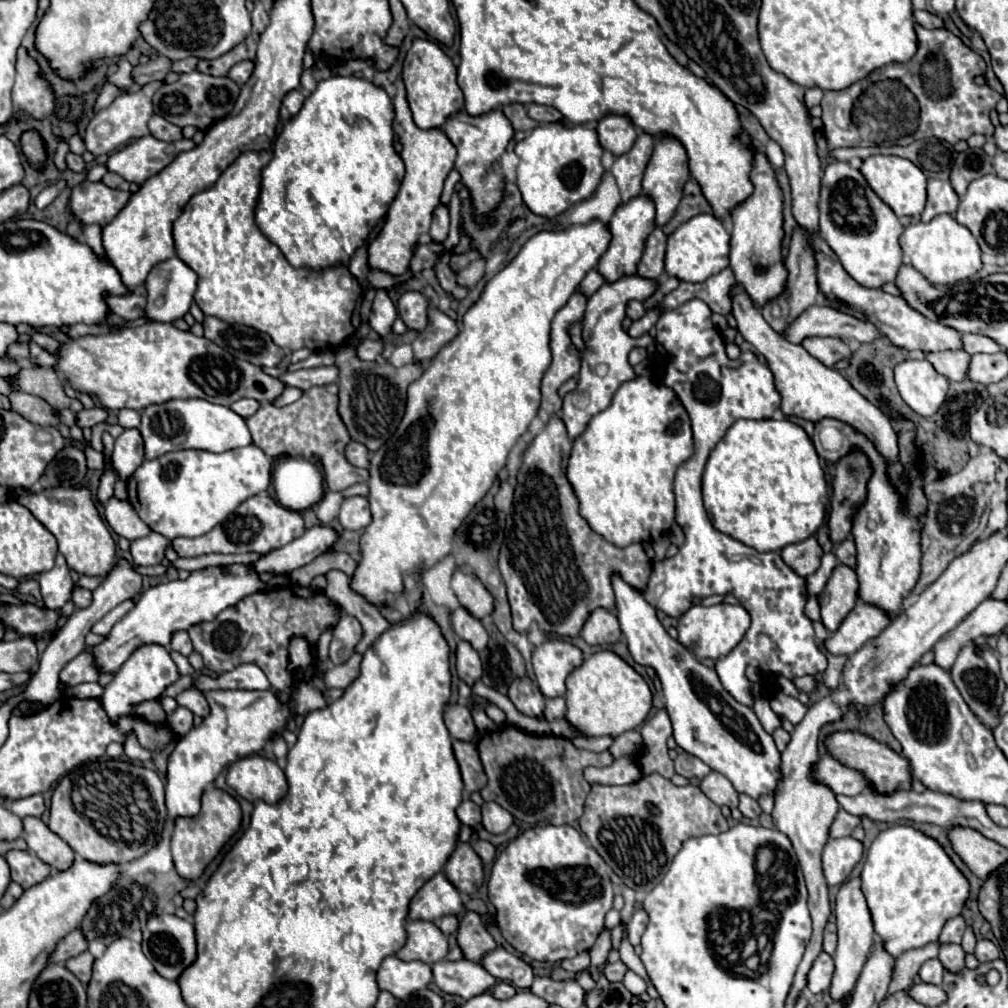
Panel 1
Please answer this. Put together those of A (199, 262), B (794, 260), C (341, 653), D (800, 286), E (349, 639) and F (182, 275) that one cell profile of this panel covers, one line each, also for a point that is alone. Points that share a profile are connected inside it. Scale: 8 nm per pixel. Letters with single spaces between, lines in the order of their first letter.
A
B D
C E
F

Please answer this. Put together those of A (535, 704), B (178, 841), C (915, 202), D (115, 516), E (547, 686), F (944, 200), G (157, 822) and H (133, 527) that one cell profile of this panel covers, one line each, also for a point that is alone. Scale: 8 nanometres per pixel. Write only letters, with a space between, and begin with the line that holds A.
A
B
C
D H
E
F
G

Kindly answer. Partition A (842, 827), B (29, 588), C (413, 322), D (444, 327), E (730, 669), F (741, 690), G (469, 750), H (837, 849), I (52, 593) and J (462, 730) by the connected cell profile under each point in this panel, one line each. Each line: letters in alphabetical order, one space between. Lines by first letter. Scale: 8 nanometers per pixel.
A
B
C
D
E F
G
H
I
J

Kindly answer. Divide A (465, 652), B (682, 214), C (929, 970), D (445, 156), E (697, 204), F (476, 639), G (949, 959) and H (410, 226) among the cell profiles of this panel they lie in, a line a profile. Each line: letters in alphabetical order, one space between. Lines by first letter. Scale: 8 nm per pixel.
A
B E
C
D H
F
G

